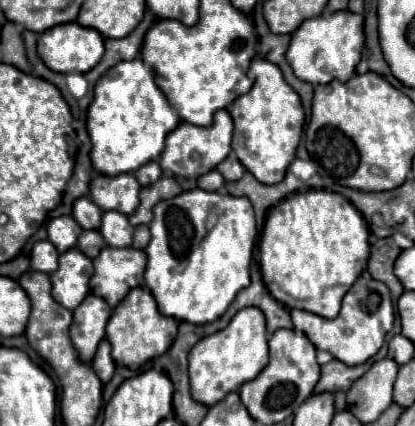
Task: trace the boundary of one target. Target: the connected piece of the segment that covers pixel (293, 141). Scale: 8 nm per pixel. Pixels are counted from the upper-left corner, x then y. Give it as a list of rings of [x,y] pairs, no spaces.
[[[256,56],[250,62],[248,76],[254,80],[250,92],[236,98],[228,108],[234,120],[232,150],[258,182],[276,184],[278,180],[282,180],[288,164],[294,160],[302,136],[304,110],[300,104],[300,96],[286,84],[276,64],[270,64],[268,60]]]

